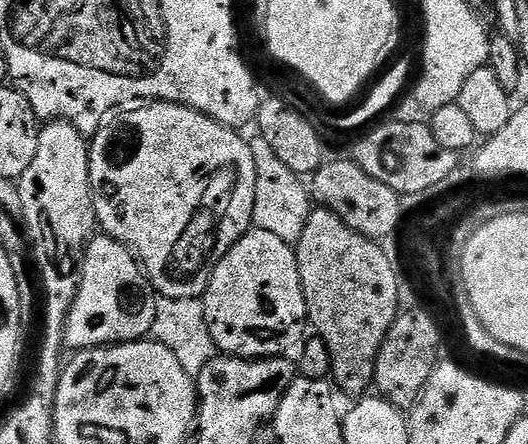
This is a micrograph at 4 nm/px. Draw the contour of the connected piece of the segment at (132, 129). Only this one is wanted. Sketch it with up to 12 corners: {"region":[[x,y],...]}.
{"region":[[181,102],[105,112],[98,229],[196,298],[253,223],[250,141]]}

